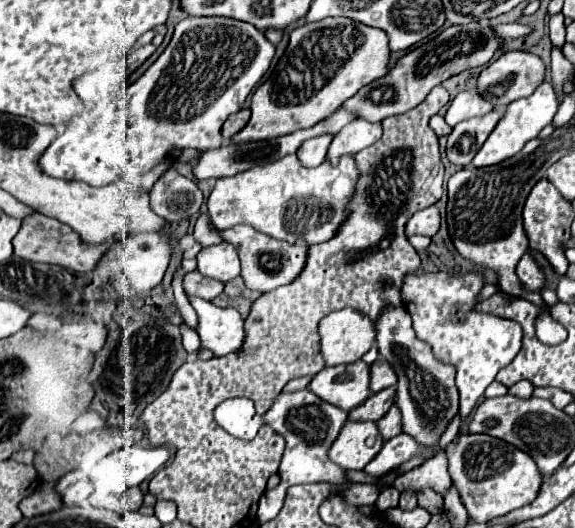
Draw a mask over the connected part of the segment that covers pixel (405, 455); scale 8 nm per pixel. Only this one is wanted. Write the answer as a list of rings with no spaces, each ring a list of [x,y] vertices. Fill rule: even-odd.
[[[401,433],[395,439],[389,439],[379,451],[379,455],[363,471],[375,477],[383,477],[385,473],[389,473],[391,469],[397,469],[401,463],[405,463],[407,459],[419,453],[423,453],[423,447],[419,447],[415,439]]]

